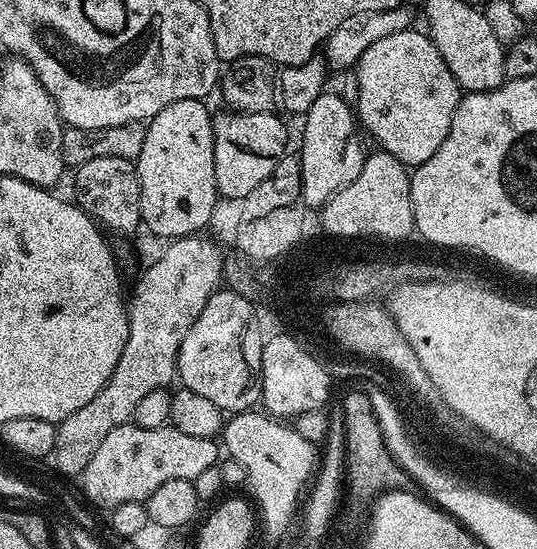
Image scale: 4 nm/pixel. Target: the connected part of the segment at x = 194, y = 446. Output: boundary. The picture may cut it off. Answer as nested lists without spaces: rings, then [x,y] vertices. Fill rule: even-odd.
[[[129,421],[113,429],[102,440],[102,445],[98,445],[94,457],[90,457],[90,465],[86,465],[82,476],[83,498],[89,504],[97,503],[105,509],[117,507],[126,501],[144,503],[150,493],[158,489],[158,485],[171,479],[194,480],[206,469],[217,466],[221,455],[216,439],[190,437],[171,425],[142,429],[137,423]]]

